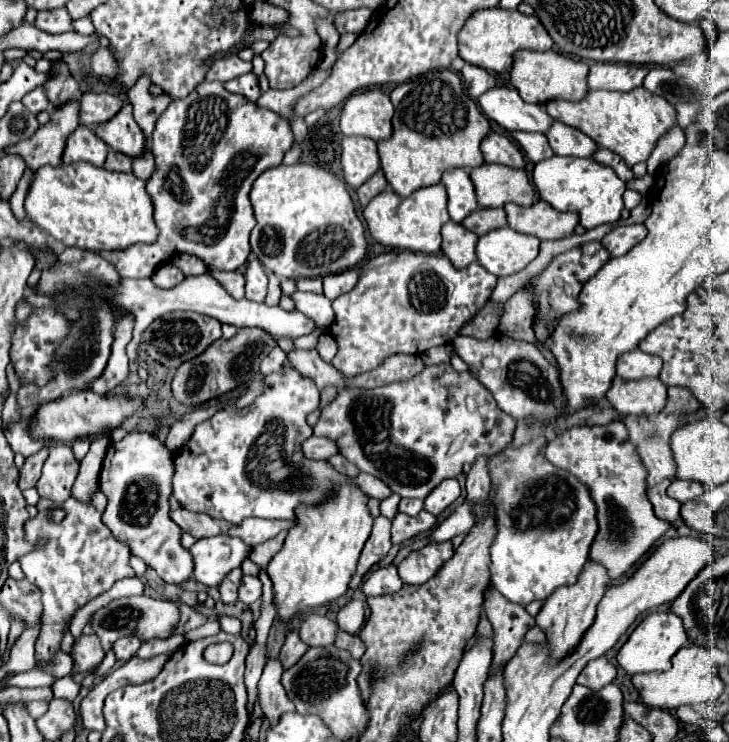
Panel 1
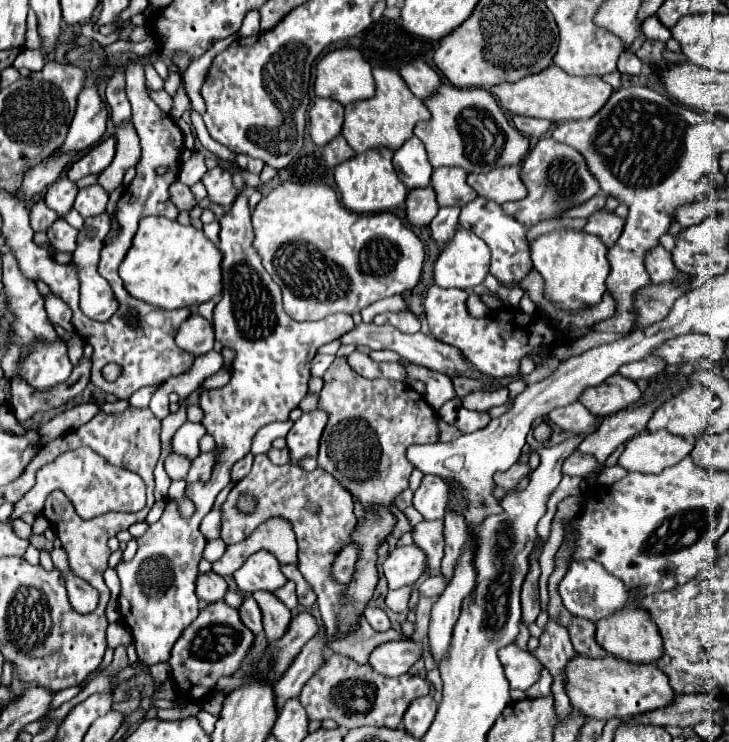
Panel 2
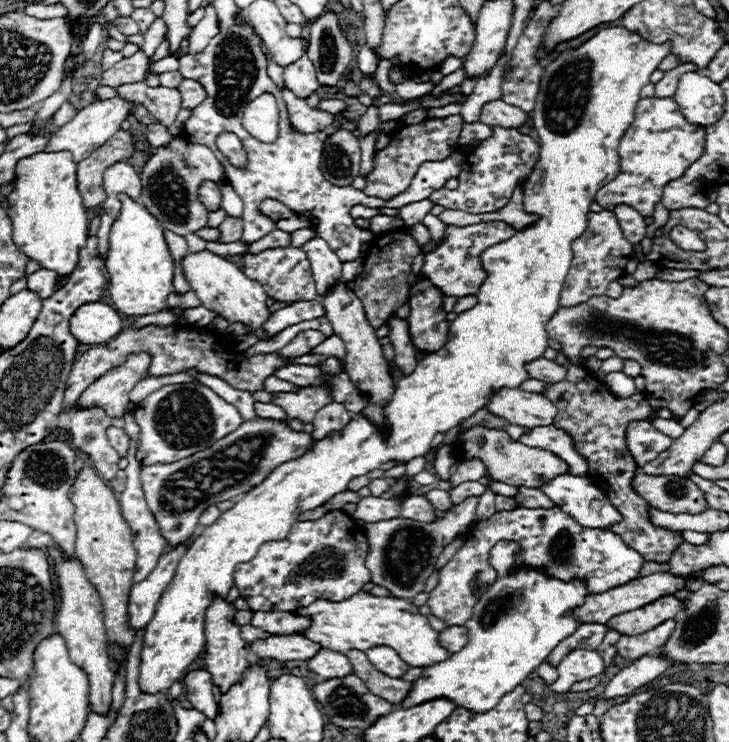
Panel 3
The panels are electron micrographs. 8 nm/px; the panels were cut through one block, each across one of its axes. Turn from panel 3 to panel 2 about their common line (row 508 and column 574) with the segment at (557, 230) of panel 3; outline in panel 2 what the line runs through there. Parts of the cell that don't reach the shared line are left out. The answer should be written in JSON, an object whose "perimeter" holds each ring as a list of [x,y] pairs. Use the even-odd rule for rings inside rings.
{"perimeter":[[[552,230],[548,234],[538,236],[530,244],[534,268],[546,280],[546,296],[556,302],[566,312],[578,312],[586,306],[594,306],[602,300],[606,290],[606,276],[608,276],[608,260],[606,260],[606,244],[584,230]]]}

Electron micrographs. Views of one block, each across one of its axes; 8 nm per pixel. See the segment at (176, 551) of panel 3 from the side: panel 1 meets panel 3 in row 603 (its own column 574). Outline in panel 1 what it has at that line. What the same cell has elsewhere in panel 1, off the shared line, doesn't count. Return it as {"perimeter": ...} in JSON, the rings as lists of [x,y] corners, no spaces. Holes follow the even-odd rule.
{"perimeter":[[[556,120],[552,124],[552,128],[546,132],[546,138],[556,156],[592,158],[592,154],[598,150],[598,144],[592,138],[588,138],[584,132],[574,130]]]}

